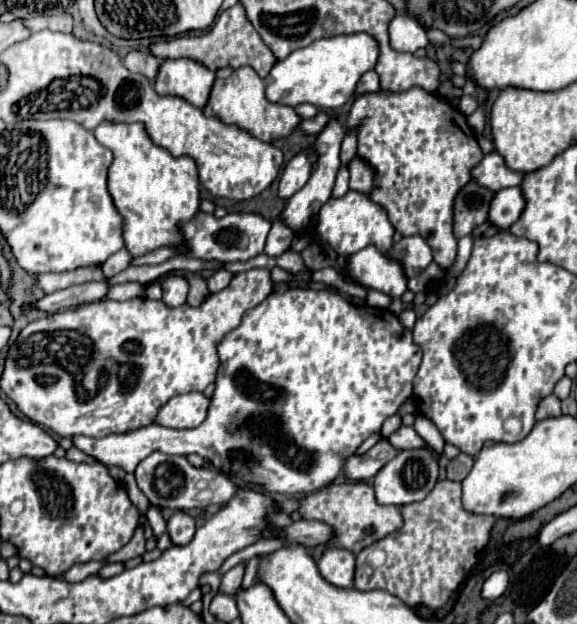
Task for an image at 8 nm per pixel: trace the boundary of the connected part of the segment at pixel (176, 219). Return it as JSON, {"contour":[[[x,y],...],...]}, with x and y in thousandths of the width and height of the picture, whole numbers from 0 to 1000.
{"contour":[[[175,197],[165,210],[175,232],[189,236],[199,248],[189,271],[189,303],[203,338],[213,345],[217,399],[227,412],[251,409],[276,396],[314,393],[314,361],[334,351],[345,338],[345,277],[338,258],[328,252],[296,252],[282,236],[262,229],[244,197]]]}

